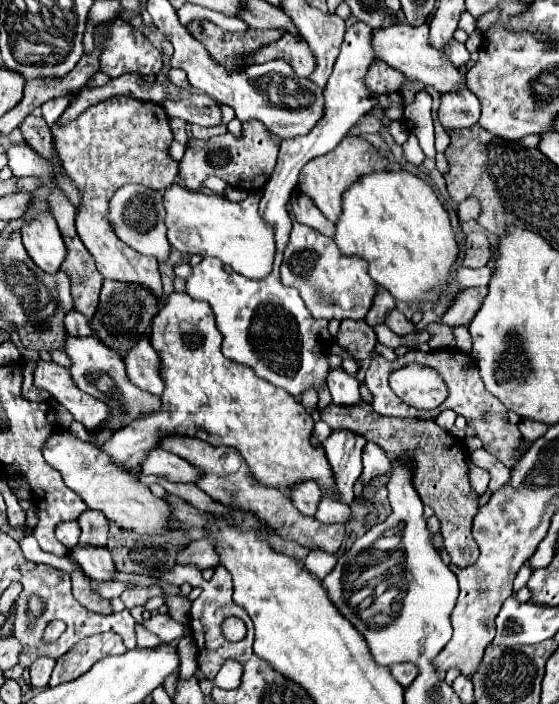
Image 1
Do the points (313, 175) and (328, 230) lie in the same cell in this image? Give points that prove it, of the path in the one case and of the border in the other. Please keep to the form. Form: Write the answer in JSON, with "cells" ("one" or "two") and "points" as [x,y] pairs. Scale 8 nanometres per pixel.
{"cells":"two","points":[[296,190],[309,196],[312,202],[322,211],[322,214],[328,220],[335,223]]}

